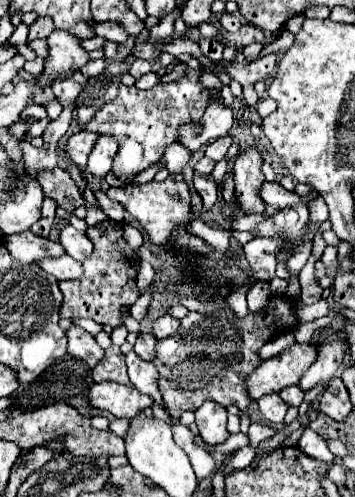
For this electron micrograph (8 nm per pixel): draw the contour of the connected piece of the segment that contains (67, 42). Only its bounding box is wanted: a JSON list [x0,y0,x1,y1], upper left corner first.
[38,31,88,85]

